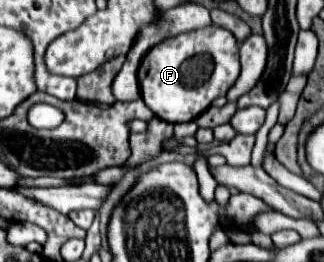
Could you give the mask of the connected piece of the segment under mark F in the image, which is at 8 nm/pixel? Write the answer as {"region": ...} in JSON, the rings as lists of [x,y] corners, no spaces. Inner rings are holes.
{"region":[[[216,25],[168,37],[154,45],[138,67],[138,83],[144,103],[156,117],[168,123],[194,121],[210,103],[226,95],[240,73],[238,43],[234,35]]]}

